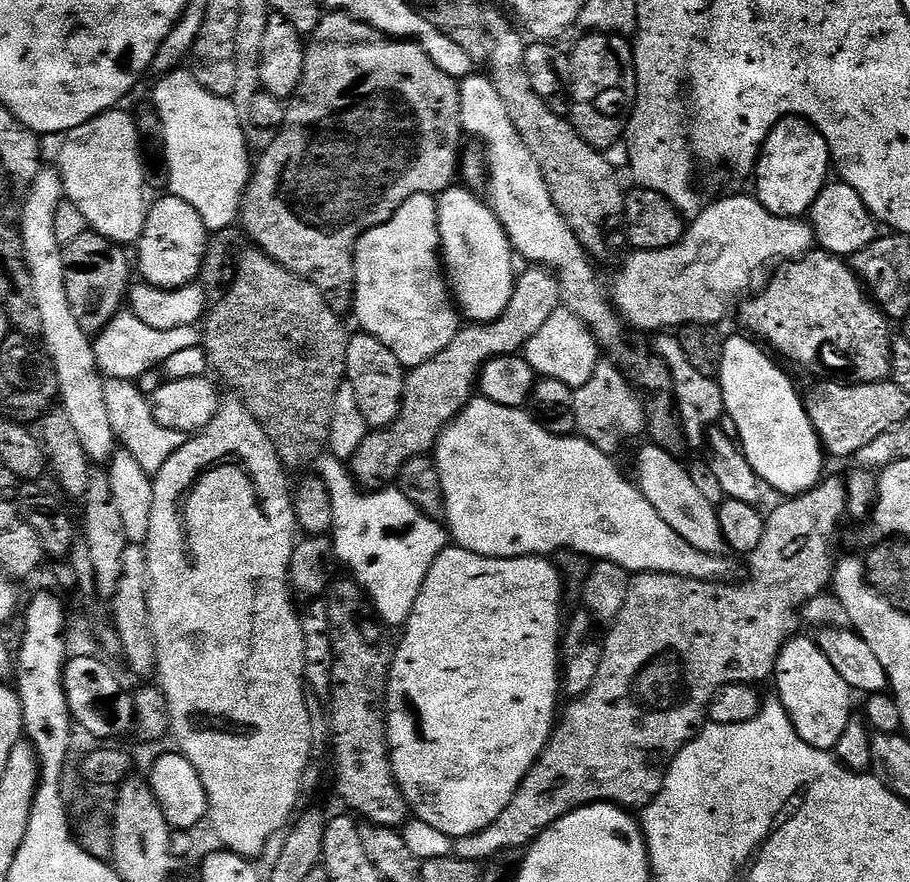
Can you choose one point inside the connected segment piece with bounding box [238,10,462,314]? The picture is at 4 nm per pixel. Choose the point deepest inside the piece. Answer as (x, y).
(373, 122)

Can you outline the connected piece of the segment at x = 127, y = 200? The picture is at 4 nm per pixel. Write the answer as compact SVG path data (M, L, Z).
M120 111L103 112L82 126L70 129L63 137L58 171L65 197L82 210L82 218L86 218L89 229L107 240L113 240L115 244L132 246L139 241L144 233L144 223L148 221L148 208L144 204L144 160L140 157L142 141L136 129L136 117L131 111Z

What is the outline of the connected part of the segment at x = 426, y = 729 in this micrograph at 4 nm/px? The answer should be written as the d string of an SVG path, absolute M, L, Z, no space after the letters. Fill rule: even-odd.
M449 546L438 554L408 623L403 625L404 637L399 637L394 648L392 669L388 679L388 755L392 757L392 773L396 785L404 796L413 817L417 816L428 828L441 832L444 836L459 838L481 832L506 806L526 778L536 760L544 752L548 739L552 737L558 720L556 695L562 692L562 616L560 620L560 592L562 577L559 568L551 559L543 556L519 556L518 558L498 558L474 554L465 548Z

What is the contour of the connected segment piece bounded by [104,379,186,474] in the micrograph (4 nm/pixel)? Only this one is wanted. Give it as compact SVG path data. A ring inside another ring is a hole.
M105 379L106 410L110 410L110 426L114 426L114 434L123 449L134 458L138 458L138 466L149 474L162 470L164 463L184 445L185 433L166 430L154 418L149 397L130 380Z

